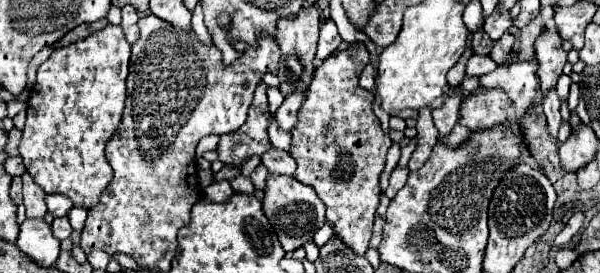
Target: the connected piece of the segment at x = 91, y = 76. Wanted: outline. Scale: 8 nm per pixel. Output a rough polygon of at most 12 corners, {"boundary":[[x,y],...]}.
{"boundary":[[105,26],[37,70],[19,154],[85,210],[111,182],[131,44]]}

